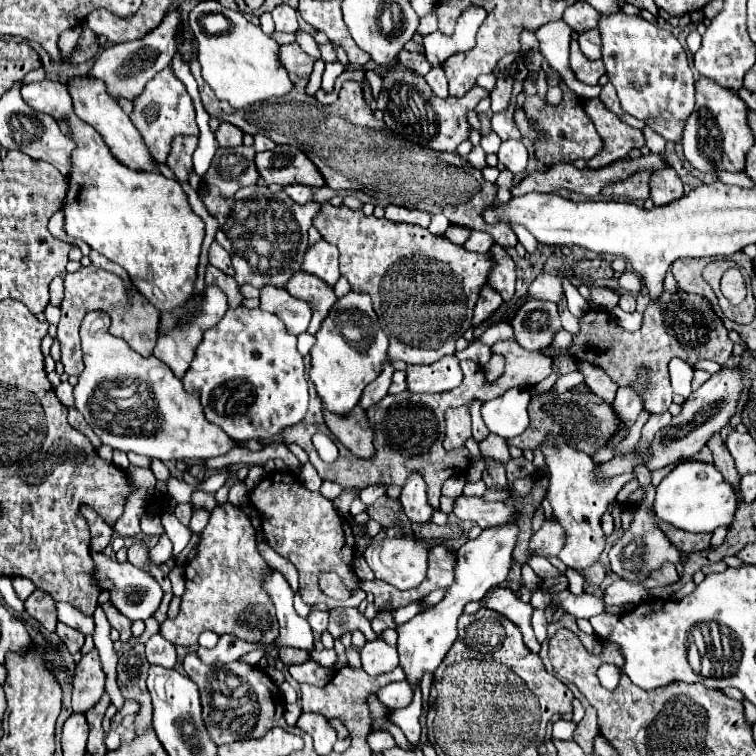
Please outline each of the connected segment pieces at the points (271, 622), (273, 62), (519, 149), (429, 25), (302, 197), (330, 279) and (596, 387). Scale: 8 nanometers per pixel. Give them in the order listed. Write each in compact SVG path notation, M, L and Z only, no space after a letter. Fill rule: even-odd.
M230 501L218 505L210 515L210 523L200 533L196 555L186 563L186 591L182 595L180 613L176 619L162 623L162 637L174 645L192 647L198 643L198 635L208 629L216 635L228 633L250 643L274 643L278 637L274 605L258 583L258 575L264 567L266 561L256 547L256 531L244 509Z
M200 1L190 11L190 27L198 39L198 61L202 65L202 77L214 89L218 99L228 101L232 107L240 109L270 97L284 97L294 89L286 69L278 61L278 43L264 35L260 27L246 21L240 11L224 9L218 1ZM206 13L222 13L230 21L230 29L216 35L206 33L200 25L200 17Z
M502 141L498 159L512 173L522 173L527 167L529 153L522 141Z
M426 15L426 17L422 17L420 19L420 25L418 25L418 35L422 35L422 37L426 37L426 35L430 35L430 33L434 33L438 27L438 21L436 21L436 15Z
M290 185L290 187L284 189L284 193L286 193L288 197L292 197L292 199L294 199L296 203L300 203L300 205L312 201L312 189L310 189L308 185Z
M324 239L318 241L316 245L312 245L306 255L304 255L304 263L302 263L302 271L320 277L324 283L328 283L330 287L336 285L336 281L340 279L340 269L338 269L338 249L330 243L326 243Z
M576 361L576 369L586 377L586 385L598 395L602 397L604 401L612 403L614 401L614 395L616 395L616 389L618 385L608 377L606 371L602 371L600 367L594 367L586 361Z

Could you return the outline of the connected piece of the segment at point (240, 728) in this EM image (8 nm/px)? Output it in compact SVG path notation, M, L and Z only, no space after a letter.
M196 653L186 655L184 669L200 687L204 725L216 745L232 743L236 739L260 739L270 729L270 713L276 713L276 719L282 719L284 699L276 683L264 671L240 661L204 665Z

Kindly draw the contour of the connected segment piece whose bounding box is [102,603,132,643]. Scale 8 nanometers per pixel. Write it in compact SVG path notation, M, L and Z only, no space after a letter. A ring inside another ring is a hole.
M104 603L102 609L104 609L104 613L106 613L110 625L120 633L120 641L126 643L126 641L132 637L132 631L130 631L130 619L124 617L112 603Z

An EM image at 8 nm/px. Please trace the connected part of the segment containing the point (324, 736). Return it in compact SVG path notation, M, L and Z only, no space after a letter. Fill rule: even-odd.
M302 713L296 727L302 729L304 733L308 733L314 739L314 749L316 749L318 755L328 755L332 751L332 745L336 741L336 731L324 715Z

